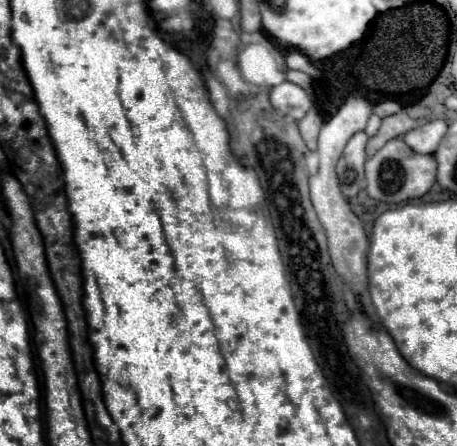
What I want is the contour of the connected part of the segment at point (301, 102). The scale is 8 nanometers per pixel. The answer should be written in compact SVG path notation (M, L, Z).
M283 81L281 85L271 89L271 105L283 113L283 115L291 115L295 119L301 119L309 109L311 109L311 99L305 93L305 89L301 89L299 85L291 83L291 81Z

